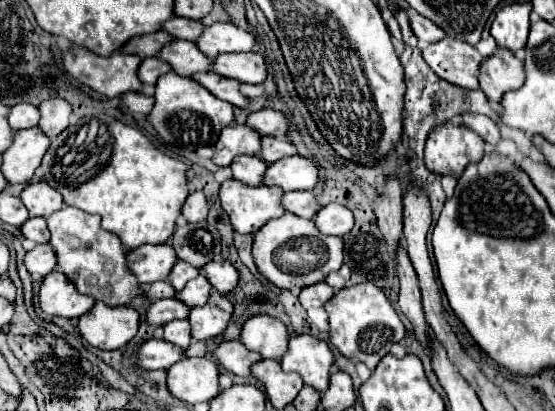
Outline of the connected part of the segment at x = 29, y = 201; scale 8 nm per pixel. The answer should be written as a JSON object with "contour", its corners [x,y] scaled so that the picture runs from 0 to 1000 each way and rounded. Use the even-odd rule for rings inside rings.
{"contour":[[[52,445],[38,470],[38,489],[56,528],[88,528],[114,504],[114,479],[85,445]]]}

